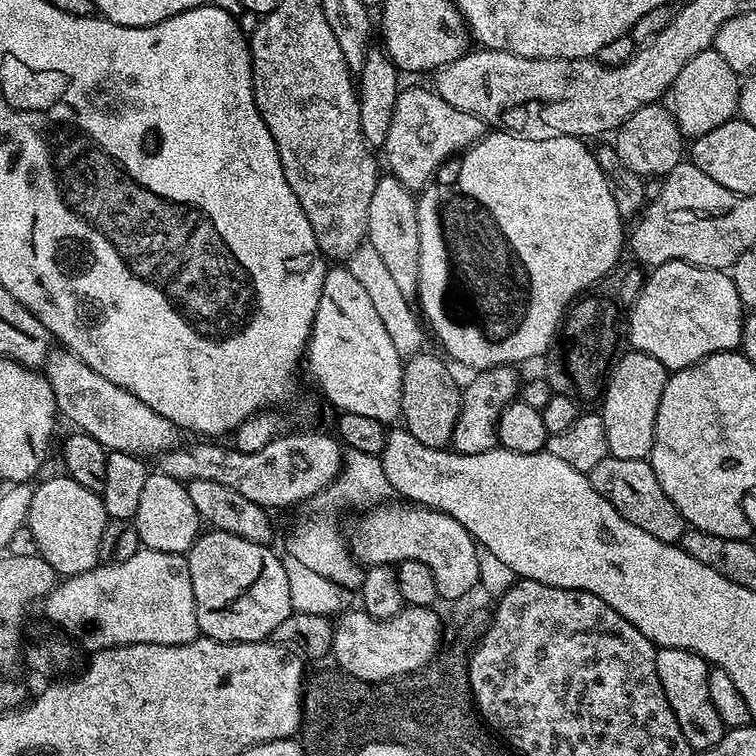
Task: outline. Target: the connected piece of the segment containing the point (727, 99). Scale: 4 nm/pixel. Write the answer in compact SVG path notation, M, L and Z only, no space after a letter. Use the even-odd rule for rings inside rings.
M714 48L695 55L679 71L670 89L670 110L683 137L696 139L733 119L739 111L741 87L739 73L732 71Z

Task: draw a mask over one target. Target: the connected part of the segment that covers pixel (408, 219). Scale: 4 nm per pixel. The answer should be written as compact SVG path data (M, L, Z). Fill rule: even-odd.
M381 175L370 198L367 247L378 250L382 262L410 302L417 299L418 288L418 210L413 189L402 186L397 176Z

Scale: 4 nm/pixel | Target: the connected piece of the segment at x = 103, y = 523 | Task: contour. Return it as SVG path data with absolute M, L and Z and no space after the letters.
M67 474L59 475L35 485L26 527L34 534L39 556L50 562L57 577L63 578L88 572L101 563L102 530L106 530L109 518L99 492L78 486Z

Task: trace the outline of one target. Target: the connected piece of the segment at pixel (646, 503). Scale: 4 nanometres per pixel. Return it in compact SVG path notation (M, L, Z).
M608 455L602 458L602 462L598 462L598 466L594 466L592 472L587 473L587 477L594 490L598 490L598 494L602 494L602 498L606 498L606 502L610 502L610 506L614 506L614 510L626 518L626 522L638 526L638 530L646 530L646 534L654 534L654 538L667 544L677 543L684 537L686 525L682 514L674 502L666 498L666 490L658 486L658 478L648 460Z

